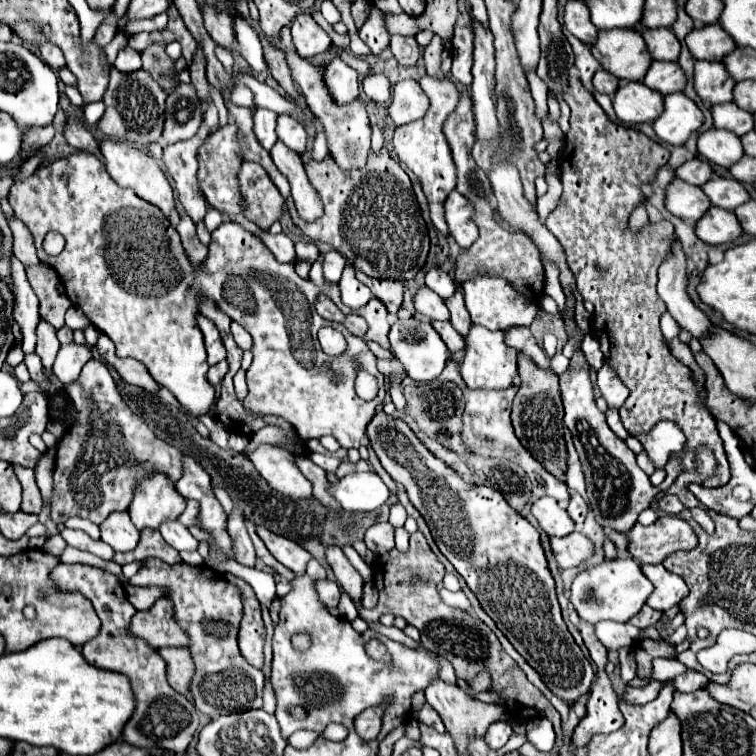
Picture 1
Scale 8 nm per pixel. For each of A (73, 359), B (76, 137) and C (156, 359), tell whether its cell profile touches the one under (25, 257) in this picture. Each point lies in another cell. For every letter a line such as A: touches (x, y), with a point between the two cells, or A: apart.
A: apart
B: apart
C: touches (30, 234)

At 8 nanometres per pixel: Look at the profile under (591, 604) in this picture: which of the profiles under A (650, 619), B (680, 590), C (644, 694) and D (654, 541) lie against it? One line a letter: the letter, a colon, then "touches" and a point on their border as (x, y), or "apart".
A: touches (637, 612)
B: touches (648, 580)
C: apart
D: touches (633, 558)

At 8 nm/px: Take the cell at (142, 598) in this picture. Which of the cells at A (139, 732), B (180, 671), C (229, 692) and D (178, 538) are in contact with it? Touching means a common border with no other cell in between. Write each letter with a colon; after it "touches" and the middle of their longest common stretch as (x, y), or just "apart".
A: touches (128, 599)
B: apart
C: touches (148, 586)
D: apart

